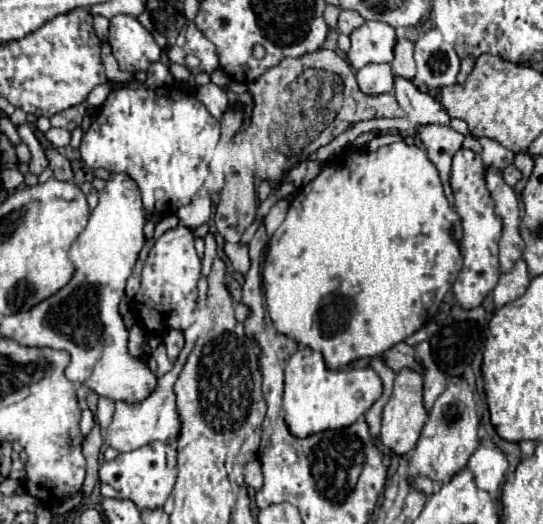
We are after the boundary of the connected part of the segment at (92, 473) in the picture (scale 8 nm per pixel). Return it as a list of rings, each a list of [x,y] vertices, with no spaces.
[[[96,420],[96,426],[92,428],[92,432],[82,442],[82,450],[84,450],[84,458],[86,458],[86,480],[82,486],[84,496],[88,496],[94,488],[94,484],[98,482],[100,448],[102,448],[102,436],[100,436],[100,428],[98,428],[98,420]]]

